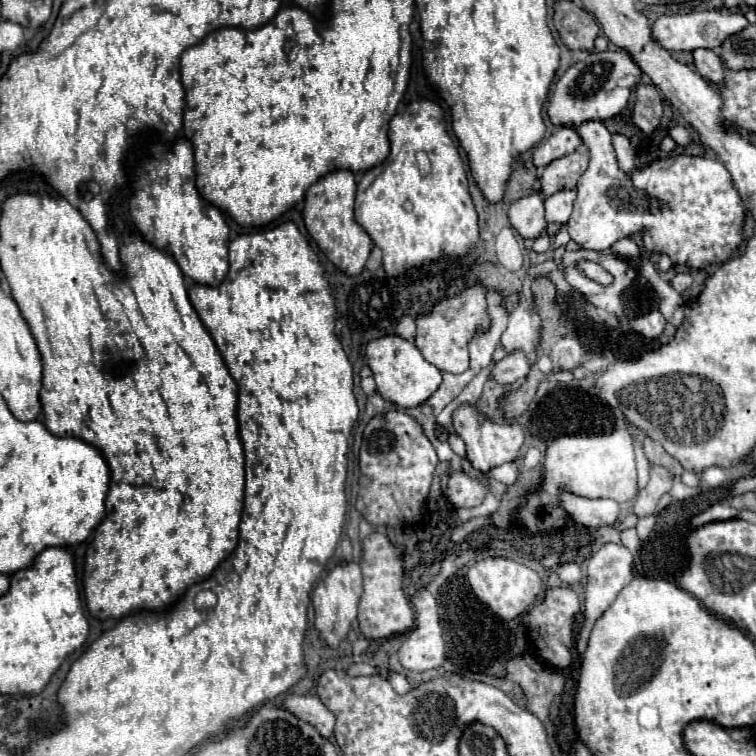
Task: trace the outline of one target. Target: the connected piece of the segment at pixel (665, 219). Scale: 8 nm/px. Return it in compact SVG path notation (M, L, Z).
M583 122L583 126L577 126L577 132L591 152L589 168L581 174L577 182L575 208L567 222L571 240L575 240L579 246L589 250L607 250L617 240L643 232L643 248L650 255L667 254L675 264L687 264L691 268L723 264L731 258L733 250L741 246L747 208L733 186L731 174L719 160L679 154L659 158L643 168L633 168L631 172L623 172L617 166L611 134L603 126L603 122Z

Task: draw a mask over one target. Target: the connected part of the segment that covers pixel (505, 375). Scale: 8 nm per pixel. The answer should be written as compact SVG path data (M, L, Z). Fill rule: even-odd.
M513 350L511 354L507 354L503 360L499 360L491 372L491 376L495 376L497 382L501 384L511 384L519 378L525 378L529 374L531 362L525 356L523 350Z

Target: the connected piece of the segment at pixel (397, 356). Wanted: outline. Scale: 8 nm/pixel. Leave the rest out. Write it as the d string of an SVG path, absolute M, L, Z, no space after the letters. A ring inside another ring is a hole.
M385 336L379 340L371 340L367 344L365 356L377 382L377 392L383 396L383 400L393 402L401 408L423 404L441 384L441 372L421 356L413 342L407 342L401 336Z

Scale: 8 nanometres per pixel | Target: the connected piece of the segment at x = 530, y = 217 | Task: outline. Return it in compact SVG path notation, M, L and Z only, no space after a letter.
M533 192L513 202L509 208L509 220L523 238L539 238L547 228L543 196L539 192Z

